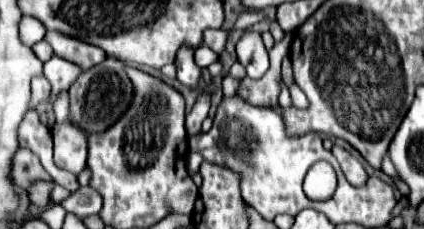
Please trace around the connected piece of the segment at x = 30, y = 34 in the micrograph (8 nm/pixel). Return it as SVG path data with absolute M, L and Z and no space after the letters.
M23 17L21 25L19 25L19 35L23 37L23 43L27 43L31 47L45 37L45 27L41 23L37 23L37 19L33 19L33 17Z

